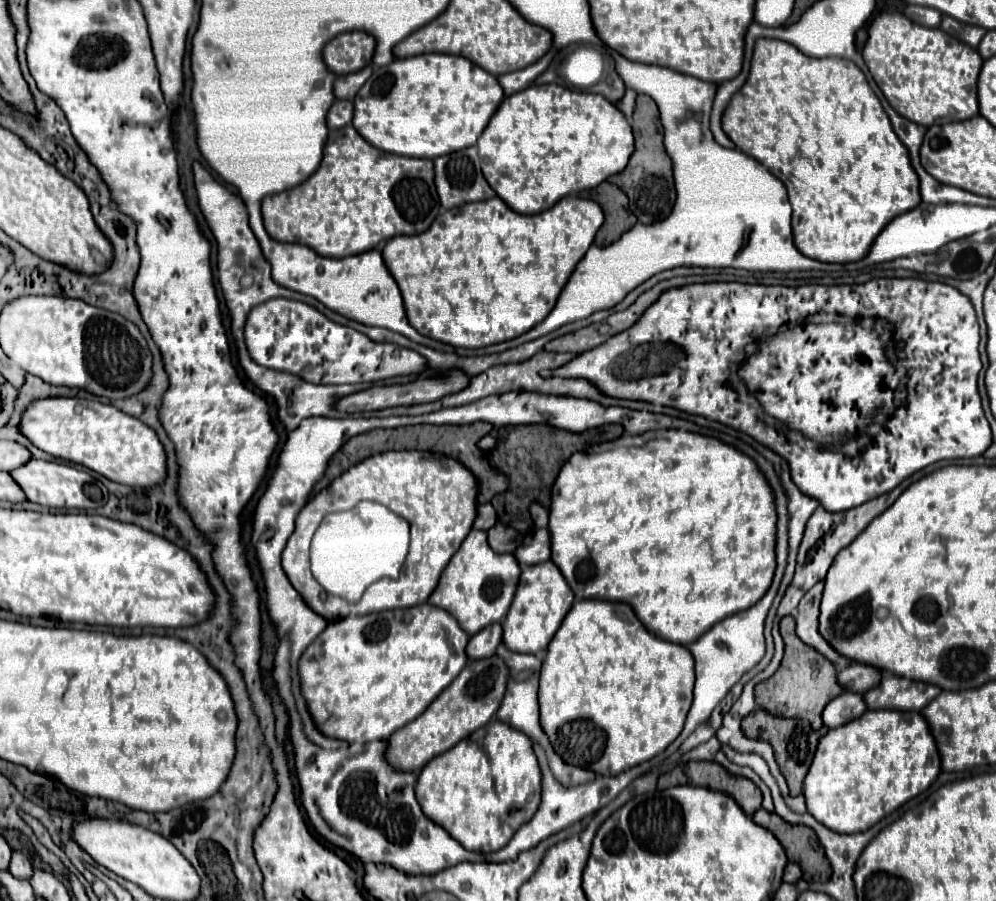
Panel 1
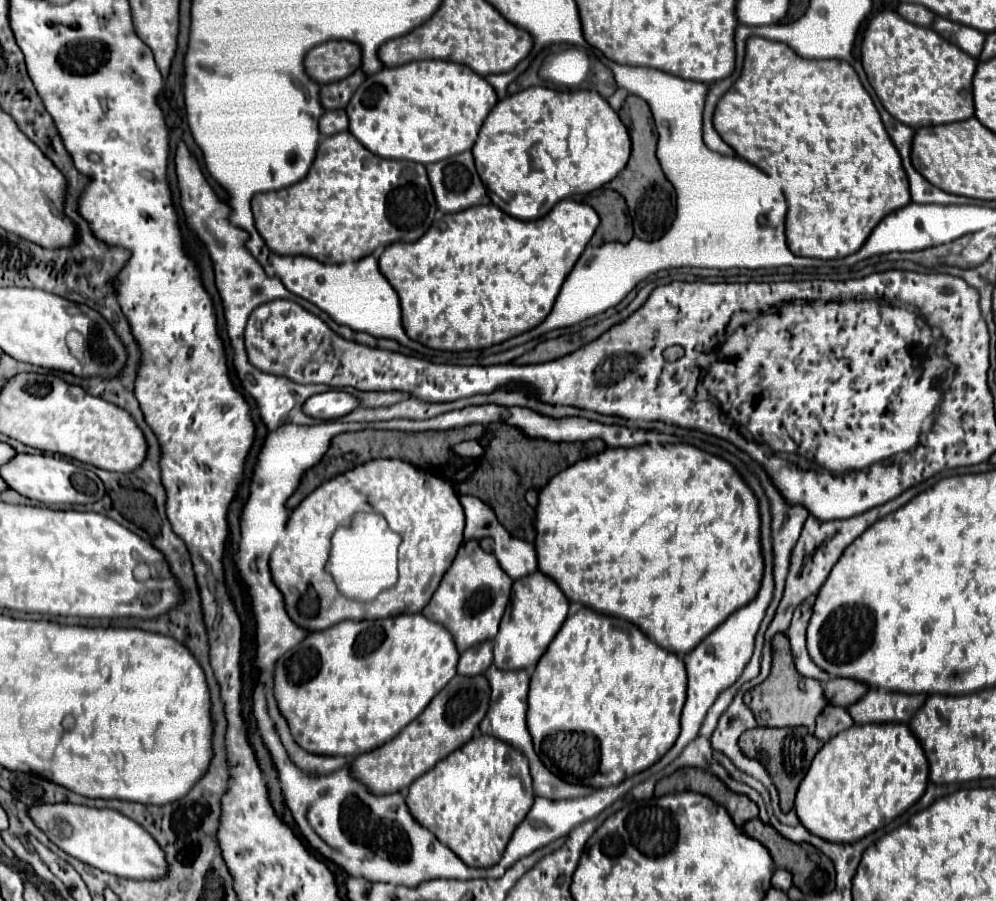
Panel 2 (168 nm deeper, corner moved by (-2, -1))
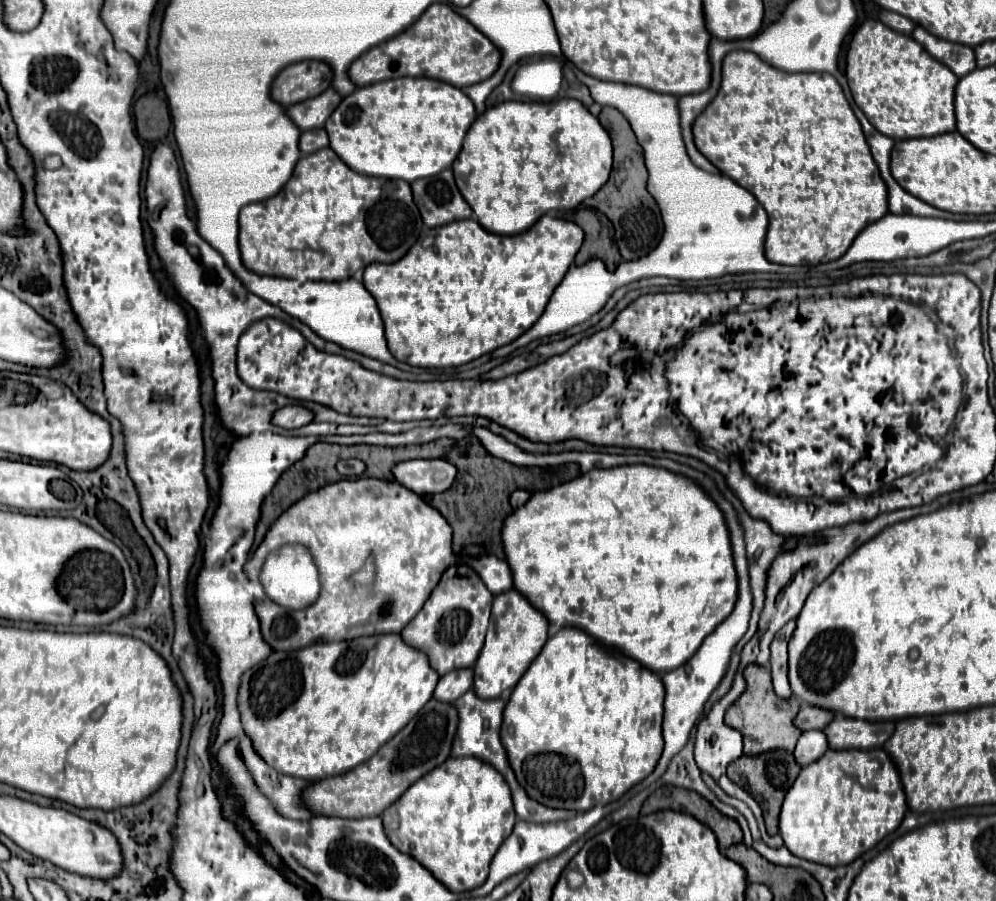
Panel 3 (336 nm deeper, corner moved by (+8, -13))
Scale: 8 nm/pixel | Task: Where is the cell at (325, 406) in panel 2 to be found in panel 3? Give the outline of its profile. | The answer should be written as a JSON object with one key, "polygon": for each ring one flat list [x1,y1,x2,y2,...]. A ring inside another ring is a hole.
{"polygon":[[287,405,281,407,279,411,275,411,275,415,271,417,271,423,283,429,297,429,303,427,307,423,313,421,313,413,301,405]]}

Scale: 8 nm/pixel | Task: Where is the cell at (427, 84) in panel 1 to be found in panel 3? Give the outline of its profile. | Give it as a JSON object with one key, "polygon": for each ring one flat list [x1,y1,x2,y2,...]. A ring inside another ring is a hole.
{"polygon":[[399,77,367,87,357,87,351,95,343,97,339,107,331,113,331,119,327,119,325,131,329,135,329,147,353,171,371,177,403,179,407,183,413,183,415,179,431,177,451,167,473,121,475,107,461,89,427,77]]}

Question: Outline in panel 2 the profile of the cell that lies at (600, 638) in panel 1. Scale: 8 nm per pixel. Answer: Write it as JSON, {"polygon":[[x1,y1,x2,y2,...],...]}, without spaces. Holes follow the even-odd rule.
{"polygon":[[583,607,565,619,561,631,531,675,527,725,535,751,551,773,567,783,605,787,617,785,651,767,673,747,681,731,685,699,687,671,683,659,657,647,657,643,633,623]]}

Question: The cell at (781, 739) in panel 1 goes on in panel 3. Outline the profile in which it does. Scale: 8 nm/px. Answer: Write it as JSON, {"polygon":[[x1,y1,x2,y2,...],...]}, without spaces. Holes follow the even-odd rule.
{"polygon":[[769,751,765,755,757,755,757,757,741,757,737,761,733,761,727,769,727,777,737,783,739,787,743,787,745,791,751,793,751,797,759,803,763,817,765,817,765,827,769,835,777,835,779,831,779,811,781,811,781,803,783,797,787,793,787,789,793,785,793,781,797,779,801,767,795,763,793,755,787,751]]}

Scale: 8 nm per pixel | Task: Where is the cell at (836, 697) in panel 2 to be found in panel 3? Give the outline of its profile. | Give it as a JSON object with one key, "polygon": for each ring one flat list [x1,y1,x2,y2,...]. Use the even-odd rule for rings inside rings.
{"polygon":[[805,705,799,709,799,713,795,715,793,723,799,731,811,731,811,729,819,729,823,731,833,719,833,713,831,711,825,711,825,709,819,709,819,707,811,707,811,705]]}

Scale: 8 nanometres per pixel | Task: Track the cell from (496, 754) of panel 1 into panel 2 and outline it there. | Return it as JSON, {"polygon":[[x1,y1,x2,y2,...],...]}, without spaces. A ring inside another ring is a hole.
{"polygon":[[491,735,473,737,465,747,421,775,407,793,411,815,441,843,447,843,469,867,491,867,501,859,515,827,525,819,533,801,529,761,521,751]]}

